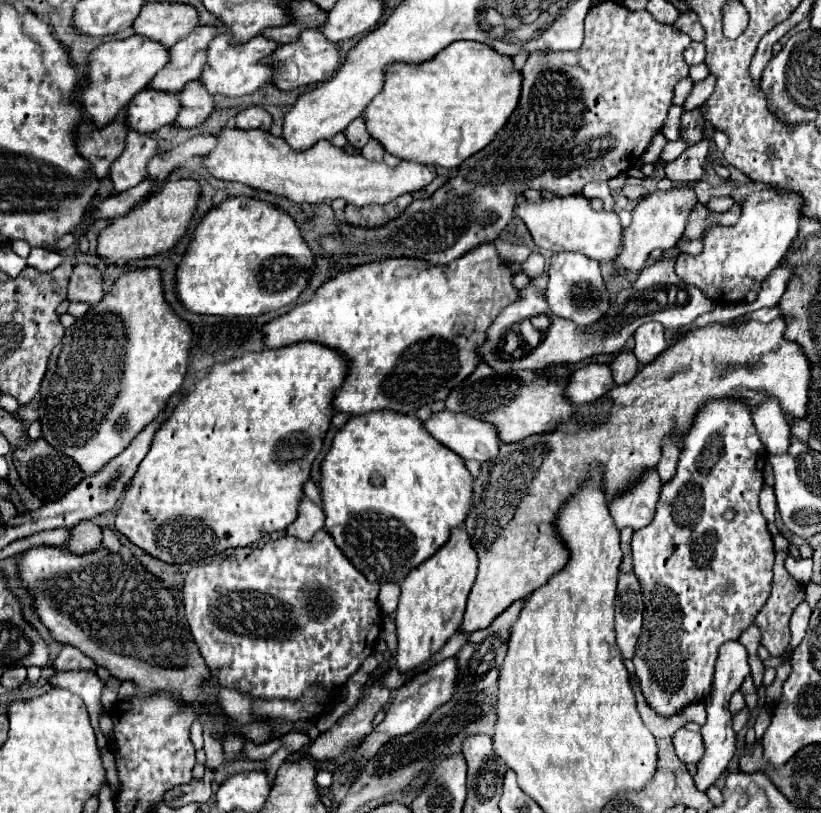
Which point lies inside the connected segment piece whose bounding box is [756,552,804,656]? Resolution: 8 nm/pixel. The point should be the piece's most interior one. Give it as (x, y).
(773, 618)

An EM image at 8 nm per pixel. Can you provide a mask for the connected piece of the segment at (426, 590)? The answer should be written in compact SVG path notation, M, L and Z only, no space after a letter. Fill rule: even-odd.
M464 528L452 530L450 540L438 548L434 556L430 556L424 564L414 568L404 582L400 584L400 604L394 612L398 650L396 650L396 666L402 674L414 672L418 666L432 660L438 654L446 640L460 630L460 622L464 618L466 600L470 588L476 580L478 558L470 544L470 538Z

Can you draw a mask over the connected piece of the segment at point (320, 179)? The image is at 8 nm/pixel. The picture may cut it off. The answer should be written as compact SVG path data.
M226 126L218 138L218 146L204 160L204 166L214 178L242 182L258 190L286 196L294 202L318 204L324 200L344 198L356 206L388 204L390 200L416 192L432 182L432 170L424 164L402 162L400 166L390 168L384 162L370 162L362 154L348 154L332 146L328 140L320 140L308 150L294 152L288 148L284 138L278 138L266 130L244 132Z

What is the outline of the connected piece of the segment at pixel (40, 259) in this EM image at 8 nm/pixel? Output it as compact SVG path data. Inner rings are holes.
M34 248L28 256L28 266L40 270L40 272L50 272L61 264L63 257L58 252L48 252L44 248Z

